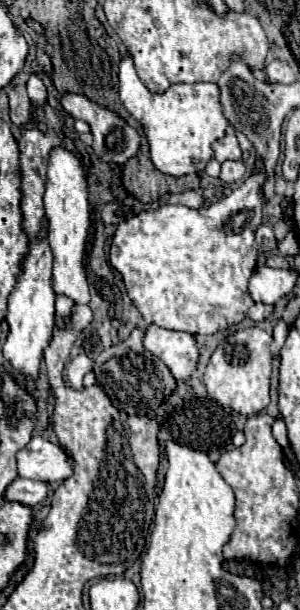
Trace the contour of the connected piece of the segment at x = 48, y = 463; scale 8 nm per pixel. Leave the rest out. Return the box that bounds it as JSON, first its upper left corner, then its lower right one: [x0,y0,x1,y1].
[16,435,72,483]

